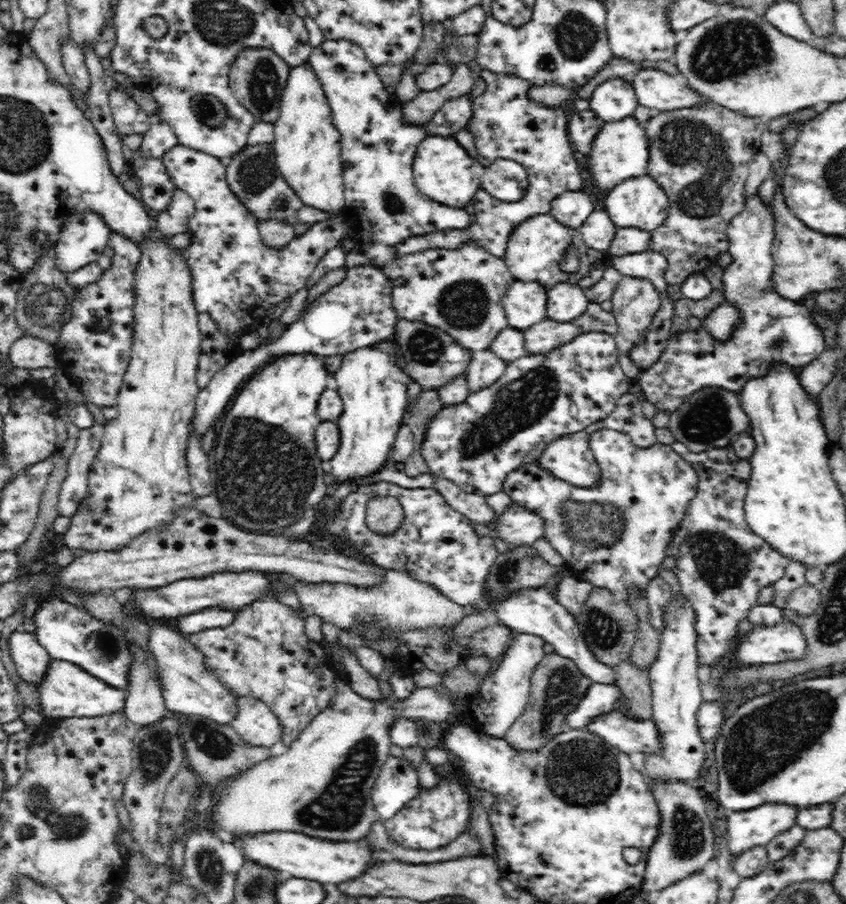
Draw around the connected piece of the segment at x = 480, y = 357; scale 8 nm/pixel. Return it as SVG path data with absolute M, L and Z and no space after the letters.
M490 349L476 351L465 373L468 394L494 384L504 375L507 365Z

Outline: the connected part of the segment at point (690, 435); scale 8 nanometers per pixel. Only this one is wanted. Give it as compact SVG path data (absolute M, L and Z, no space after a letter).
M716 387L701 388L695 394L687 396L686 402L669 414L667 428L677 442L692 452L710 449L729 448L732 441L741 434L748 433L750 418L741 407L740 395L717 390Z

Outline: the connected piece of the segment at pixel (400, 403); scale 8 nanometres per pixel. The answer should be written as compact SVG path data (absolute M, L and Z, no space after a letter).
M395 342L364 347L344 355L342 368L334 375L343 411L336 422L340 447L326 463L326 473L332 474L332 484L356 482L356 490L368 485L368 478L382 470L390 461L400 425L407 417L407 385L411 379L401 369Z

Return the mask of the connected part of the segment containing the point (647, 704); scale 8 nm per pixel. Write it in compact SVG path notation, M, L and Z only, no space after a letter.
M628 661L618 663L614 671L614 681L624 694L623 710L626 715L637 720L651 720L653 695L649 671L632 667Z

